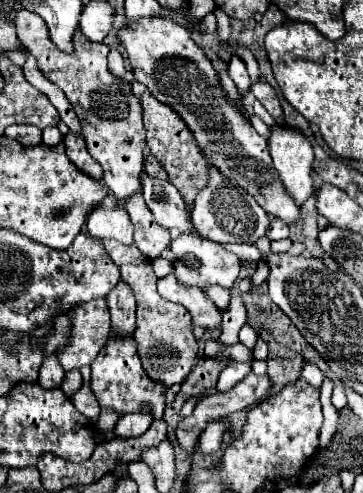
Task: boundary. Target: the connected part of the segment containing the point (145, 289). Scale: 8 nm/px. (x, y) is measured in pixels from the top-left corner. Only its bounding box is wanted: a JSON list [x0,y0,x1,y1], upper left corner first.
[104,239,198,387]

